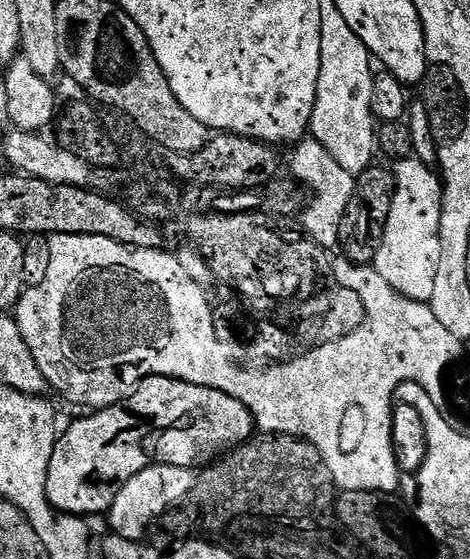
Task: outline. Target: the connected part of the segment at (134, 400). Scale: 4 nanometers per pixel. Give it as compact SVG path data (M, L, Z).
M147 376L126 399L84 415L88 416L74 421L56 437L46 474L46 498L57 512L85 518L93 518L99 512L100 515L107 513L120 487L150 466L165 464L200 470L239 448L254 435L254 417L238 398L210 386L198 386L169 376Z

